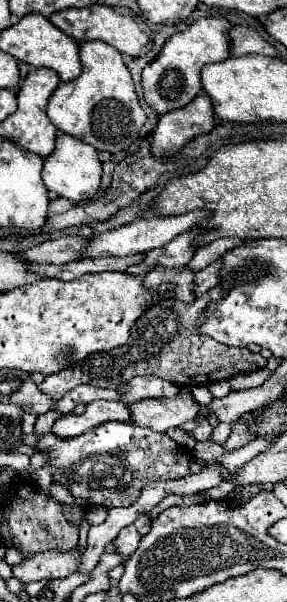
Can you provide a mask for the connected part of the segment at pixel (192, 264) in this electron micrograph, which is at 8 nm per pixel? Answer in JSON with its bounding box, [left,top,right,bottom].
[187,237,243,273]

